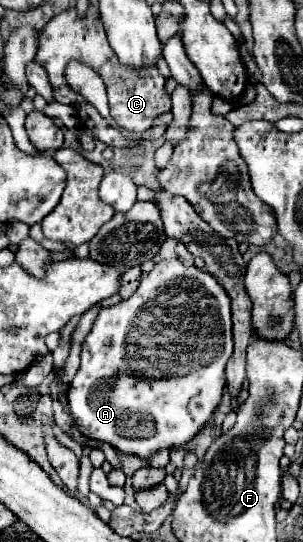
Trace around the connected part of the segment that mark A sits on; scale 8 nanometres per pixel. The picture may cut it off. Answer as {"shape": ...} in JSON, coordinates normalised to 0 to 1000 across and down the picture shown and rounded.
{"shape":[[[584,476],[578,480],[538,480],[538,483],[512,487],[512,494],[492,506],[465,506],[459,531],[419,554],[399,554],[393,561],[340,568],[327,576],[300,613],[287,616],[287,624],[267,635],[267,675],[261,675],[261,683],[254,683],[254,690],[248,690],[241,705],[234,705],[234,712],[228,712],[228,723],[221,723],[228,756],[234,756],[234,764],[241,764],[248,779],[254,779],[254,790],[267,793],[274,804],[340,812],[340,815],[380,823],[386,830],[399,830],[406,838],[459,841],[465,849],[492,849],[525,830],[564,830],[564,827],[597,827],[597,823],[624,819],[690,782],[690,775],[716,760],[716,749],[723,749],[723,742],[736,734],[736,720],[749,712],[743,672],[756,668],[762,653],[769,653],[762,554],[756,554],[749,539],[736,535],[736,528],[690,502],[650,498],[644,491],[611,491]]]}

